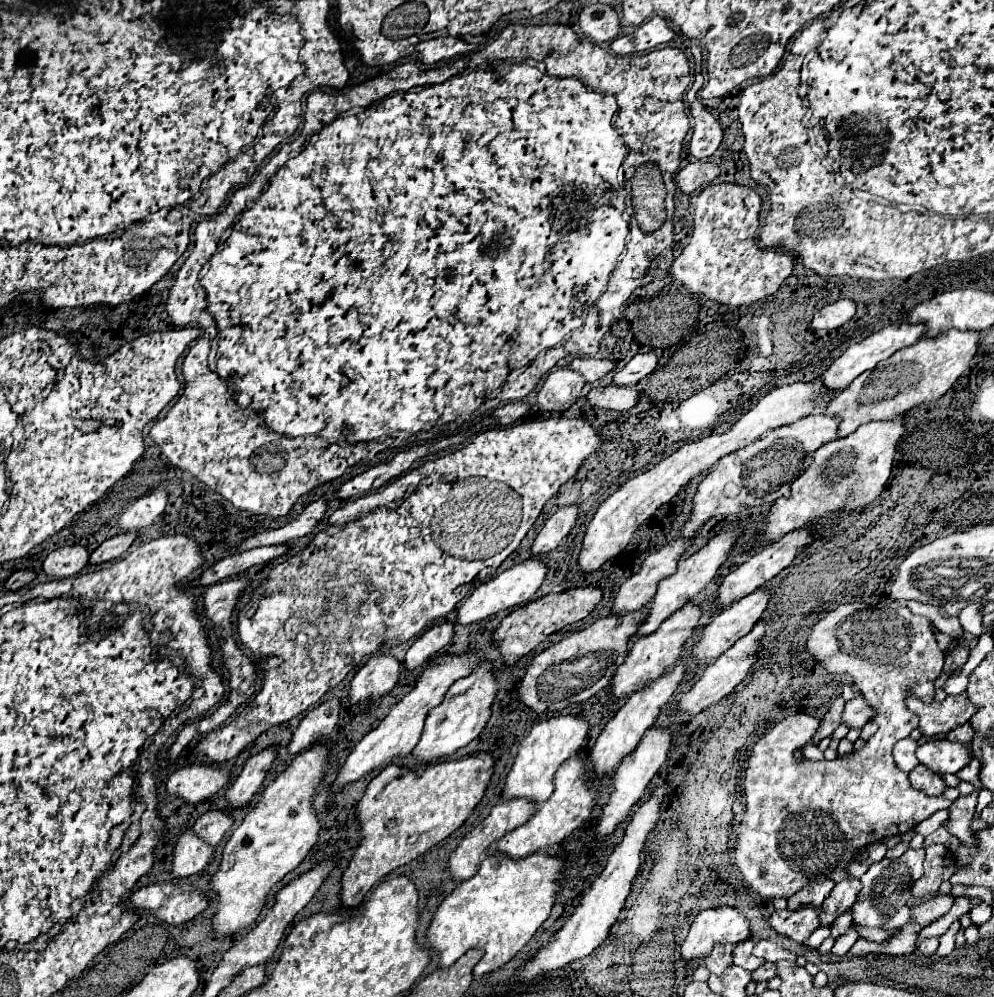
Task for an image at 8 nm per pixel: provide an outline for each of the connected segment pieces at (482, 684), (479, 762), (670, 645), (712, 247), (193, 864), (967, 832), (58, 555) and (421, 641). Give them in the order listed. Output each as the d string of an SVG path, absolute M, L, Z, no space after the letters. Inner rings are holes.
M490 663L478 667L468 677L456 681L448 689L448 693L444 695L442 703L428 713L422 737L412 751L412 757L422 761L422 763L428 763L432 759L450 755L450 753L458 751L460 747L468 745L484 729L484 725L490 717L490 705L492 705L494 697L496 697L496 681L492 677L492 665Z
M478 753L458 761L442 761L414 771L400 765L388 765L382 769L382 773L368 783L364 797L356 803L356 819L360 823L362 839L342 873L342 905L360 905L366 893L384 875L396 867L406 865L454 833L484 797L492 767L492 755ZM388 823L394 823L394 827L388 829Z
M686 603L682 609L678 609L674 615L670 615L654 633L638 639L632 645L626 661L616 669L616 673L610 681L612 697L614 699L628 699L630 695L644 689L648 683L656 681L668 667L672 667L682 651L682 645L686 643L686 639L690 639L694 627L698 627L698 617L700 617L700 609L692 603Z
M716 183L702 189L696 199L692 241L674 259L668 271L670 277L680 281L690 293L728 307L750 305L774 295L792 273L792 255L756 247L754 231L758 229L760 209L762 197L752 187Z
M184 831L172 849L170 875L182 879L202 871L212 859L212 853L214 849L210 845L204 845L204 841L200 841L196 835Z
M978 789L972 791L970 795L960 795L956 801L952 801L952 805L948 807L950 819L948 819L948 831L952 835L956 835L962 843L972 845L972 829L970 829L970 821L974 817L974 807L976 807L976 799L978 799Z
M62 547L52 553L42 563L42 569L50 577L72 577L88 563L88 551L84 547Z
M444 621L444 623L438 623L438 625L432 625L424 635L420 635L414 645L408 649L406 653L406 659L404 659L404 669L406 671L414 671L416 667L424 665L432 653L438 653L442 647L446 647L450 643L454 635L454 629L452 629L452 623Z

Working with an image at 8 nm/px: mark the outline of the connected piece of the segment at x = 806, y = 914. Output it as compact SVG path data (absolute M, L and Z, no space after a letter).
M802 905L796 911L790 909L774 911L770 917L770 925L778 933L804 943L812 935L812 931L820 925L820 913L822 907L814 907L814 905Z

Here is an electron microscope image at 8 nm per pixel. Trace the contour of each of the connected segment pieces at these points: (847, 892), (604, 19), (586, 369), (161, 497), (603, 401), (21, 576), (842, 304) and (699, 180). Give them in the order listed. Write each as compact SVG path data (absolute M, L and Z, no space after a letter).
M846 877L836 883L832 893L824 901L824 917L822 925L830 925L842 911L850 909L856 903L856 897L860 893L860 879Z
M602 3L584 7L580 11L578 21L580 21L582 33L592 37L596 43L612 41L620 31L618 13L610 5L602 5Z
M574 357L568 369L580 373L586 381L598 381L608 371L614 369L614 361L610 359L594 359L594 357Z
M154 491L140 499L136 499L118 519L120 531L138 531L146 525L150 525L158 515L162 515L164 507L168 503L166 491Z
M606 385L606 387L596 387L592 391L588 391L586 401L592 407L600 407L600 409L614 409L614 411L624 411L636 405L638 399L638 391L632 387L614 387L614 385Z
M16 571L16 573L12 573L12 575L4 581L4 589L6 589L6 591L18 591L18 589L22 589L26 583L30 583L34 577L36 577L36 575L34 575L32 571Z
M842 299L836 303L830 303L822 307L814 319L812 319L812 329L836 329L850 321L856 313L856 305L850 299Z
M696 161L686 165L682 171L674 175L674 183L682 193L692 193L708 183L712 183L720 175L720 169L710 161Z

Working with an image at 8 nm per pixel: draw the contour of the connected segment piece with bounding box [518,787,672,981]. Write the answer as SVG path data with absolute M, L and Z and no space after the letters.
M658 787L654 791L654 795L640 805L640 809L632 815L632 821L626 829L626 835L624 839L616 845L614 853L610 855L604 871L600 873L600 877L594 881L594 885L588 889L588 893L584 895L582 903L576 907L576 911L572 913L572 917L564 923L564 927L554 935L554 939L550 941L548 947L544 947L536 957L534 961L530 961L522 971L518 971L518 977L526 979L526 981L532 981L536 979L538 975L542 975L544 971L548 969L558 969L558 967L564 967L566 963L570 961L576 961L576 959L582 959L582 957L588 957L610 933L610 927L616 923L618 919L618 913L620 909L624 907L624 899L628 897L630 893L630 885L632 885L632 879L636 877L638 873L638 867L640 867L640 851L644 847L644 841L648 837L648 833L654 829L658 817L660 817L660 803L664 801L664 797L670 793L672 789L670 787Z

